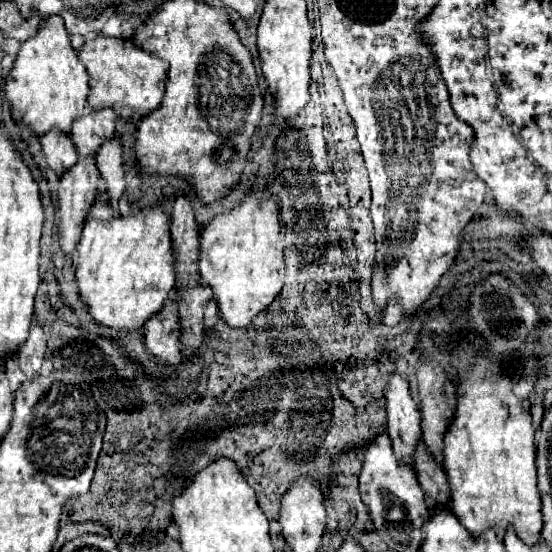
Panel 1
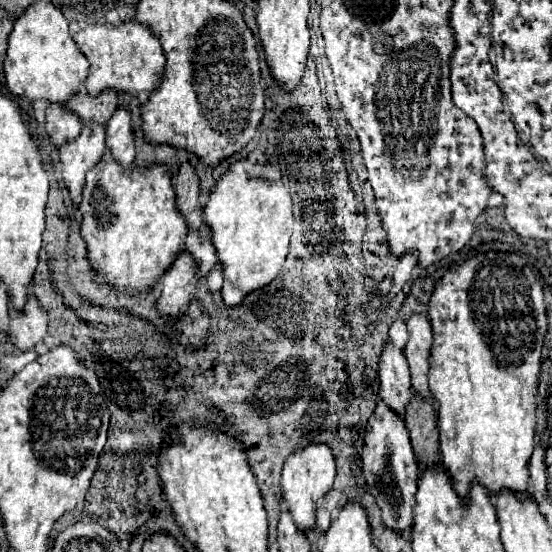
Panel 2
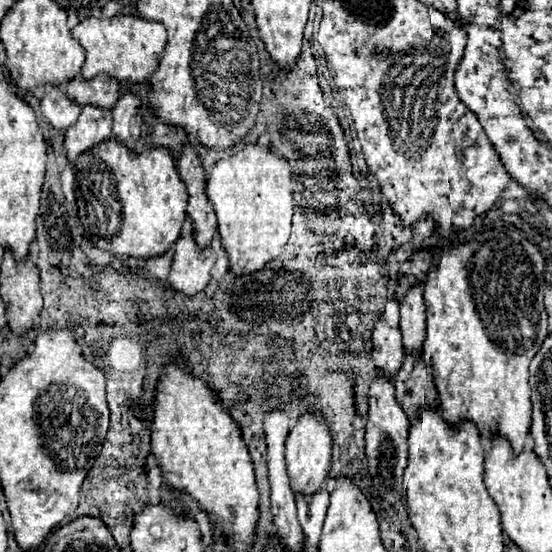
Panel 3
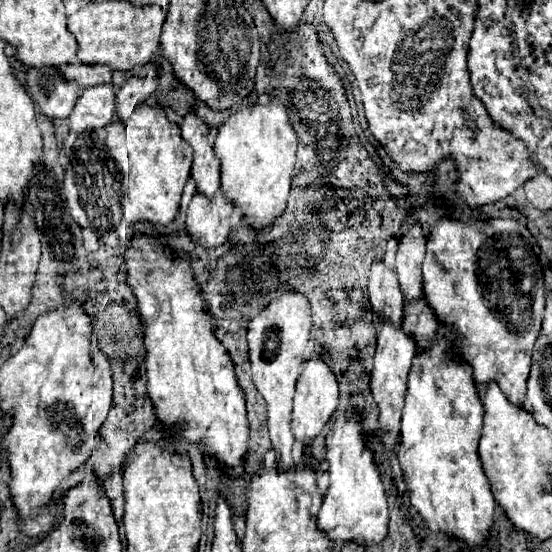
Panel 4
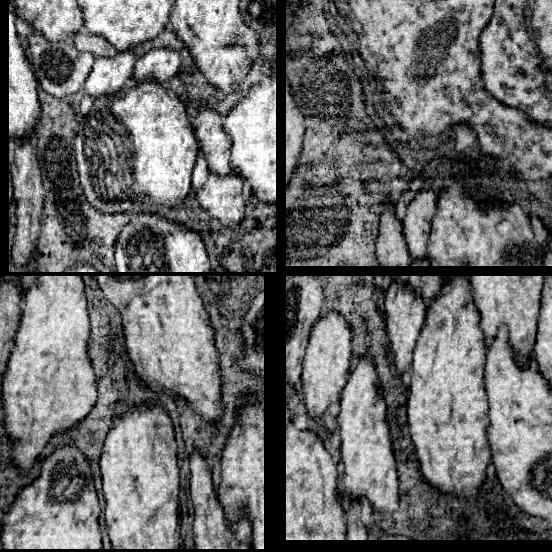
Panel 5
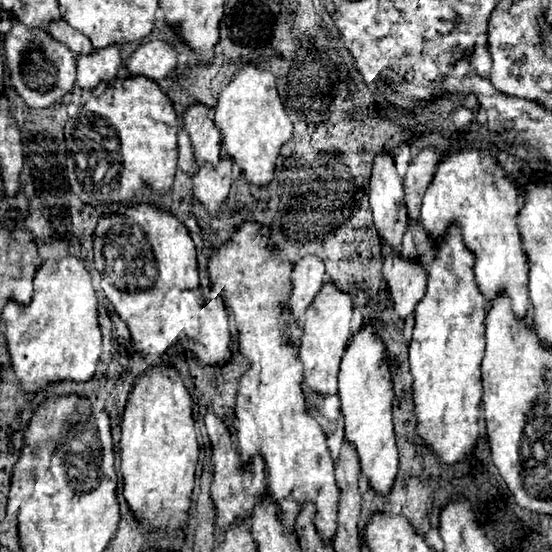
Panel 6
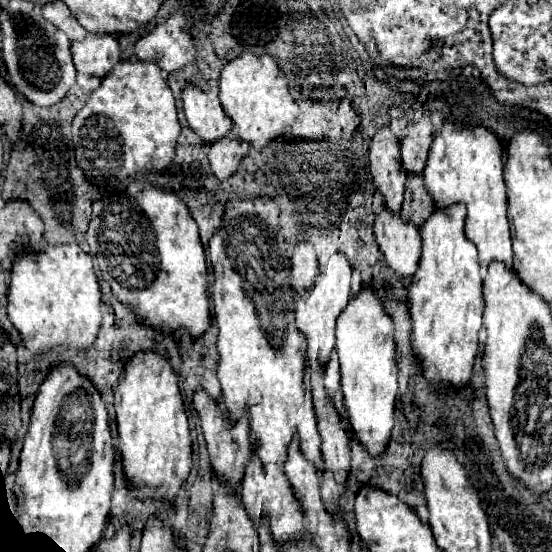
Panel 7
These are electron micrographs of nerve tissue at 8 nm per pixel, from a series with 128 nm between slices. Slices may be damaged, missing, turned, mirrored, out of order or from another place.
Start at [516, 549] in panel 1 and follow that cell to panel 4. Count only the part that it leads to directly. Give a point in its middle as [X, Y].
[535, 485]

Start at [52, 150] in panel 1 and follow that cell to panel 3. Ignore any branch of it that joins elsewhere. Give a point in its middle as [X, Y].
[58, 110]

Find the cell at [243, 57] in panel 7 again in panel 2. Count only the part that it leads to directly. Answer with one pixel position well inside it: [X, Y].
[250, 208]

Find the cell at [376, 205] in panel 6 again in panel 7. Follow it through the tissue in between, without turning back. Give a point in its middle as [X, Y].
[388, 173]

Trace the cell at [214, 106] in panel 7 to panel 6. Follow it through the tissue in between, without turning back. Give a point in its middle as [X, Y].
[198, 123]

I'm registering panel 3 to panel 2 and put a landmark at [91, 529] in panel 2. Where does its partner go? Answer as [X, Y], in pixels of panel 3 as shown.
[91, 537]

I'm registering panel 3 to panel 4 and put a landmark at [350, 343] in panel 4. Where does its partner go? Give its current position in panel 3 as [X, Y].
[348, 361]

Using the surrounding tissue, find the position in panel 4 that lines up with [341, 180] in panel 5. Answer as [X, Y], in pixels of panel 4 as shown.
[334, 180]

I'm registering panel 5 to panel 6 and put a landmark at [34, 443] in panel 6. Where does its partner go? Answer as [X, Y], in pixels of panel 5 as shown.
[27, 431]

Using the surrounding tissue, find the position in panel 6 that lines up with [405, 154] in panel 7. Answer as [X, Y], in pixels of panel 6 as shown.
[409, 155]

